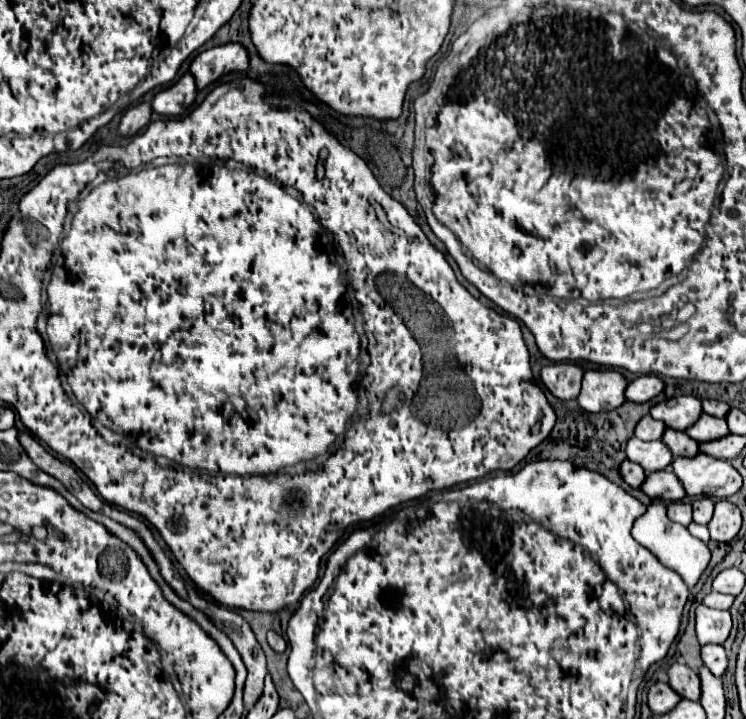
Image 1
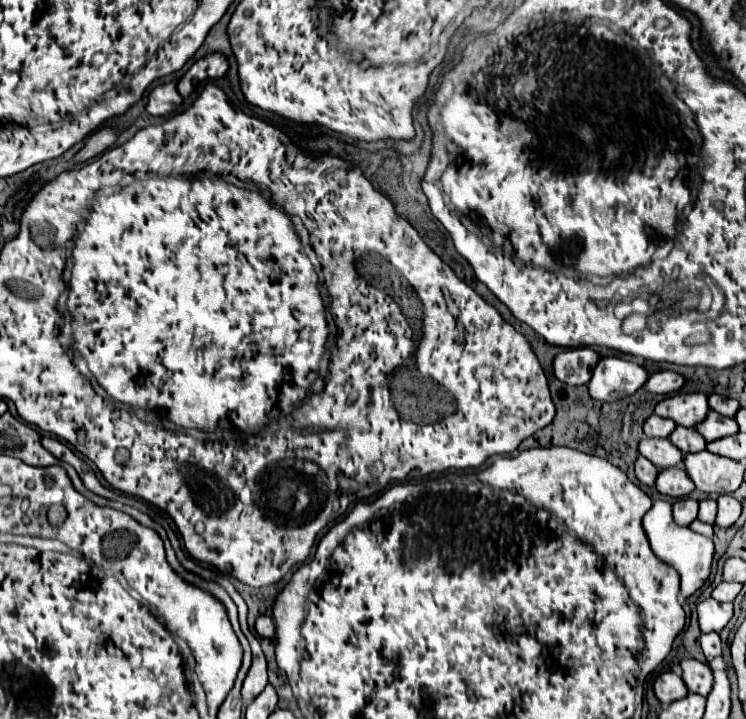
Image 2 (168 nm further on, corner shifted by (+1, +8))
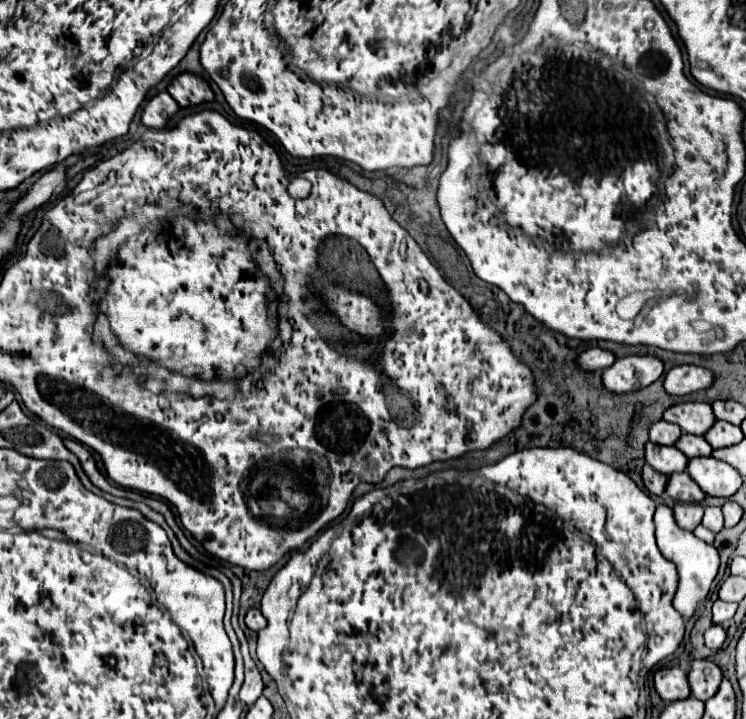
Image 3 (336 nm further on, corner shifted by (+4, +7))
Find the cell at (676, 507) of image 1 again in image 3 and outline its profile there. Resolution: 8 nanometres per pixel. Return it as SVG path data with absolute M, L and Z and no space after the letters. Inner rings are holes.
M677 503L673 511L675 511L677 525L687 531L693 531L703 519L703 507L697 503Z

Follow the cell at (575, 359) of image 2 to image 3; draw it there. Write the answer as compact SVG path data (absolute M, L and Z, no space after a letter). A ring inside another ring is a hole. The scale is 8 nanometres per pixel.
M593 347L587 348L585 353L579 355L579 367L583 367L585 371L593 371L593 369L607 369L615 363L616 357L608 350Z

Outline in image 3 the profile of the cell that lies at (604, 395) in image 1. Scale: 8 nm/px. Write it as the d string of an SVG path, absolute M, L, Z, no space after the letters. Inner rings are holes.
M633 355L617 359L603 371L603 385L613 393L637 391L663 375L663 361L653 355Z

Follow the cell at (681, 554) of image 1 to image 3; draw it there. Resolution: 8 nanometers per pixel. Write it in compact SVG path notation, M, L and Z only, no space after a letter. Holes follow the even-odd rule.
M657 505L655 527L657 527L655 537L657 537L659 551L663 553L663 557L667 557L669 561L675 563L677 573L679 573L679 587L677 587L677 593L675 593L675 599L673 599L673 607L685 619L691 619L695 615L697 605L709 595L711 583L713 583L713 579L719 571L719 553L713 545L697 539L691 531L681 529L673 519L673 509L667 507L667 505Z

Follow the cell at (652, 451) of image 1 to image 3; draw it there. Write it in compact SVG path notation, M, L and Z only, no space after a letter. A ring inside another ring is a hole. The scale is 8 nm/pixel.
M647 443L645 447L645 459L647 463L663 473L663 475L673 475L673 473L681 473L687 469L689 459L675 447L667 447L667 445L657 445L657 443Z

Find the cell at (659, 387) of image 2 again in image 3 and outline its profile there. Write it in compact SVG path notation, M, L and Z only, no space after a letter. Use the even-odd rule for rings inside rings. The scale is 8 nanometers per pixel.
M679 365L665 375L665 391L669 395L689 395L713 385L713 371L697 365Z

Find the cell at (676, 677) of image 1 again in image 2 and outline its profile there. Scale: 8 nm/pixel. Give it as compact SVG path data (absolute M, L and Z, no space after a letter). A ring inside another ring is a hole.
M682 660L682 680L690 692L696 692L700 696L708 696L712 690L712 670L708 664L698 660Z

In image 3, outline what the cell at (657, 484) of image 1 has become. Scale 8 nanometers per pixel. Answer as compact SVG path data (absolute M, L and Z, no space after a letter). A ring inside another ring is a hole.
M687 471L683 473L673 473L669 477L669 485L667 485L667 495L675 501L681 503L701 503L707 495L699 489L699 485L689 477Z

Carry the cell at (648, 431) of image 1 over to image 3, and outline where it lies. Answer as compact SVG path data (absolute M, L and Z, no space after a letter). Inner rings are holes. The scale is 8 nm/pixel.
M657 421L651 425L651 441L659 443L659 445L675 445L675 441L681 437L681 429L679 425L667 423L667 421Z

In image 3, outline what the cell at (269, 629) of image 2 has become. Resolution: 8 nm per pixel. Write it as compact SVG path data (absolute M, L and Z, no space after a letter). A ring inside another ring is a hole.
M249 609L245 615L245 625L253 631L261 631L267 625L267 621L259 609Z

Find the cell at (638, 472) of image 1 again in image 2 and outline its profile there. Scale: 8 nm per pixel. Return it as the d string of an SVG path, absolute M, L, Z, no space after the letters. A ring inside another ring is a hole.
M638 456L638 458L636 458L636 464L634 464L634 470L636 470L636 478L638 478L642 484L654 486L658 468L656 468L650 460L646 460L644 456Z

